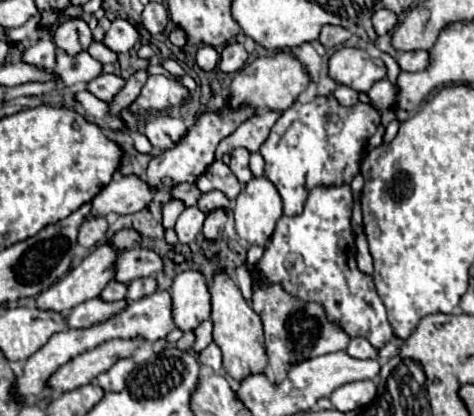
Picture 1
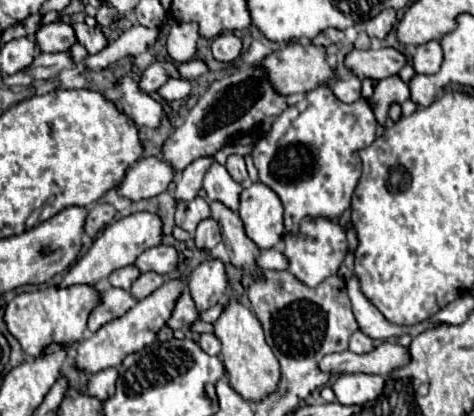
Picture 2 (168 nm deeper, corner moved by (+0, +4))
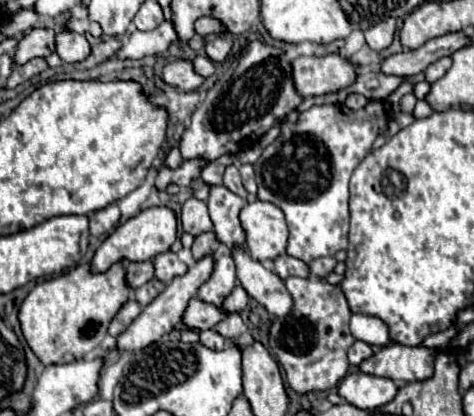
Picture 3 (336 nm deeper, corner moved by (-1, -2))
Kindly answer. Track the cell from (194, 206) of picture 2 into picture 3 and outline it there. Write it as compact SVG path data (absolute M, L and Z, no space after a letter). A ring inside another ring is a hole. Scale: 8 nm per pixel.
M189 198L183 204L183 212L181 212L181 226L185 232L197 236L201 232L207 232L213 228L213 222L209 218L209 210L207 204L197 200L197 198Z

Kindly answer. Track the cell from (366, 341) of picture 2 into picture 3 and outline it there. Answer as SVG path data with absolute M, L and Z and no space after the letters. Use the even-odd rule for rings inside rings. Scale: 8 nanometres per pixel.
M355 340L353 346L351 346L351 350L349 350L349 362L351 362L353 366L357 366L357 364L361 364L363 360L367 360L371 354L373 354L373 350L371 350L369 344L365 344L365 342L361 342L361 340Z

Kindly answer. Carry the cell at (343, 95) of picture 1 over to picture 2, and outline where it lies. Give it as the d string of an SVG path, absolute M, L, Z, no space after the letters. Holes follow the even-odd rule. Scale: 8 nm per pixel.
M346 78L338 80L334 84L334 96L342 102L354 102L360 98L360 80L358 78Z

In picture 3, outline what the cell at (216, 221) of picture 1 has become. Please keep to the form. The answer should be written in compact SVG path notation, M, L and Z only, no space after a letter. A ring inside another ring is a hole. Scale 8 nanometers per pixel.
M211 230L209 232L203 232L193 242L193 258L195 260L201 260L207 254L215 254L219 246L221 246L221 242L215 238L215 232L211 232Z

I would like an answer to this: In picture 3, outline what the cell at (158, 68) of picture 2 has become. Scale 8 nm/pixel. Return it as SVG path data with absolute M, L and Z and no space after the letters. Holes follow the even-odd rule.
M175 60L175 62L165 64L161 78L163 78L163 82L167 82L179 90L185 90L185 92L197 90L205 82L205 78L201 78L193 70L193 64L187 60Z

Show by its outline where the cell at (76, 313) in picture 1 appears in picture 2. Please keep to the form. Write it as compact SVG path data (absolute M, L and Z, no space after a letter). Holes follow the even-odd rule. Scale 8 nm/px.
M104 288L102 290L102 302L94 308L94 312L90 314L88 318L88 328L90 332L96 332L98 328L102 328L106 322L126 314L134 304L136 300L132 300L134 296L126 290L120 290L120 288Z

